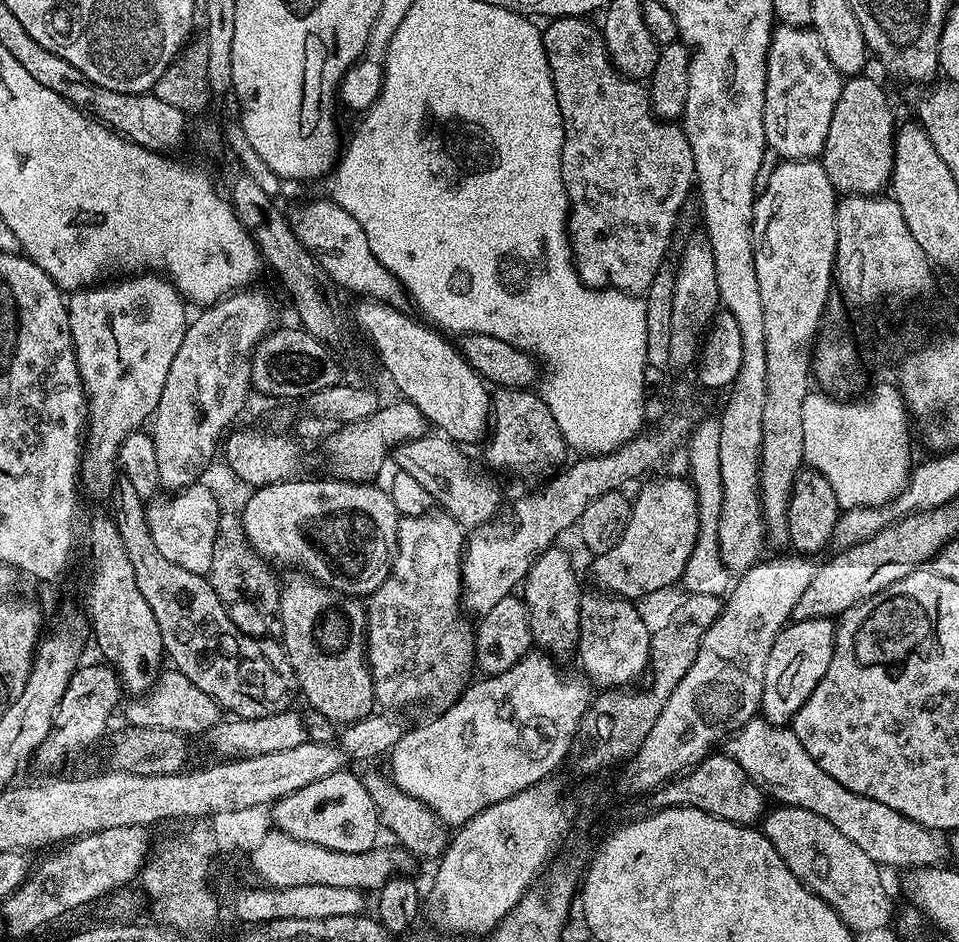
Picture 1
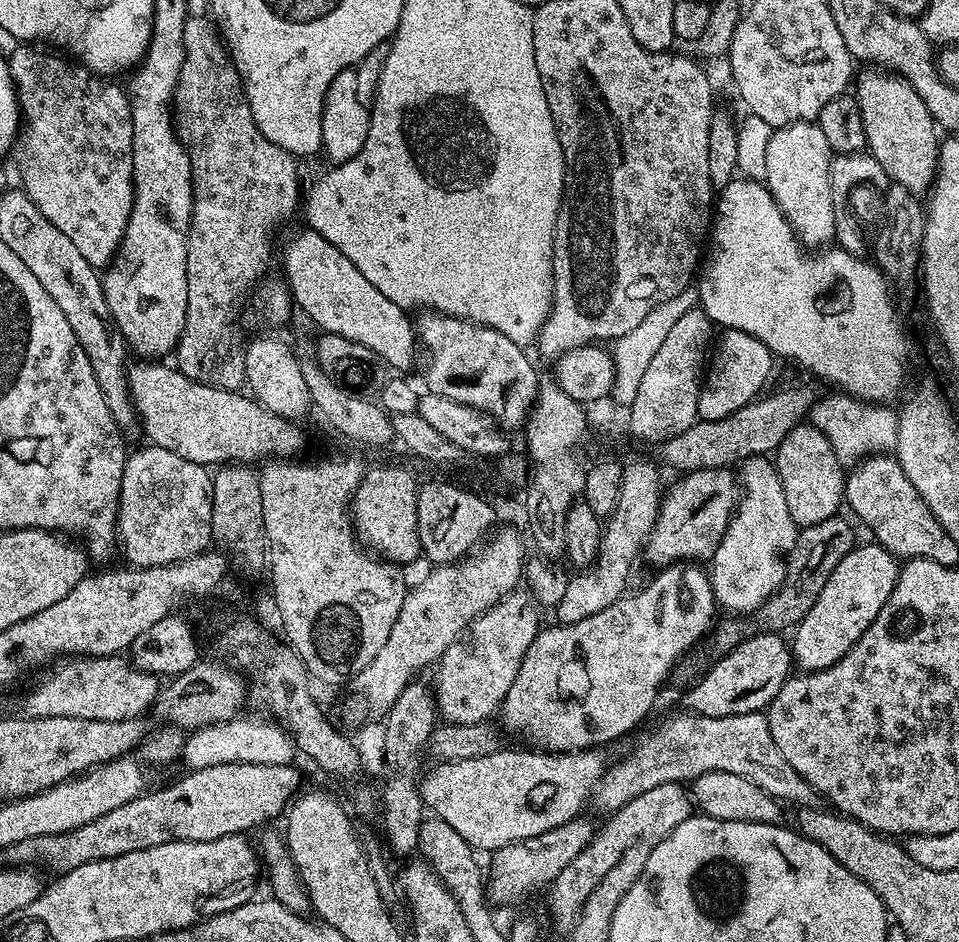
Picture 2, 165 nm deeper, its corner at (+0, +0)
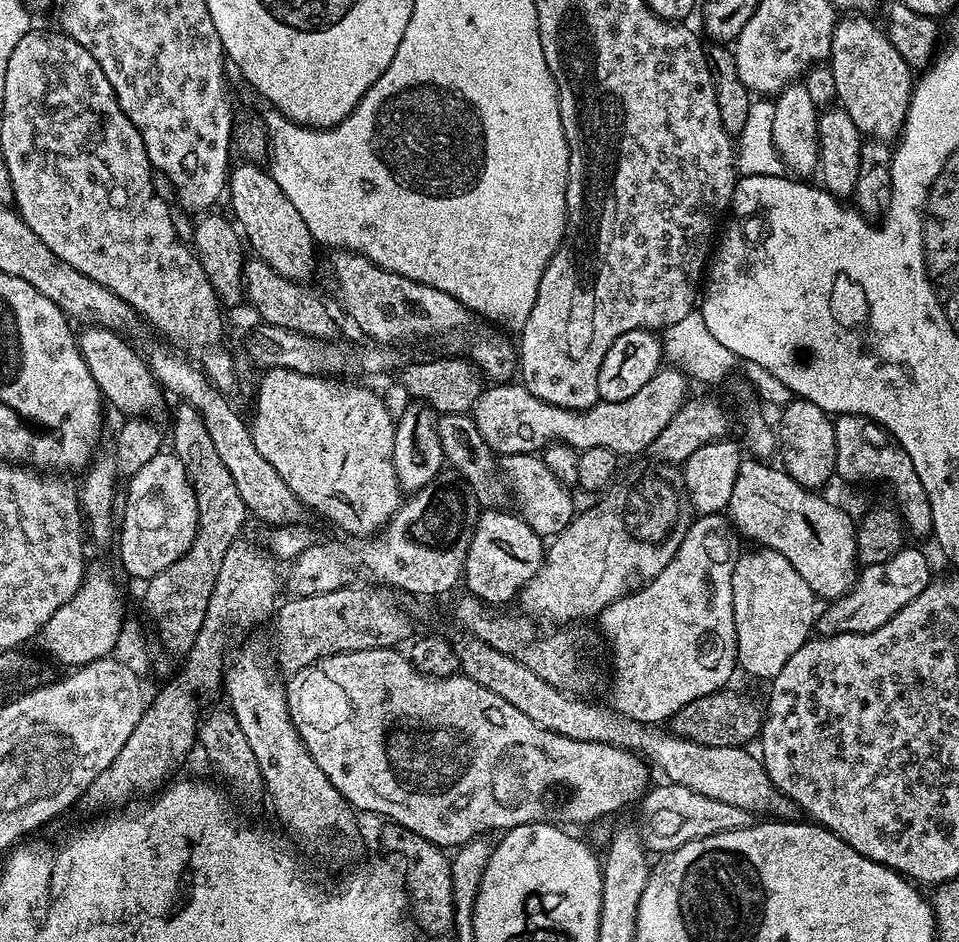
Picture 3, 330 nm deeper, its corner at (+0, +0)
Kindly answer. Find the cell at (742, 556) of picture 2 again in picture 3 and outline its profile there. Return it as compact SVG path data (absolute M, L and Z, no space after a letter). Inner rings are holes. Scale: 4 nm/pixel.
M765 547L756 551L760 552L737 555L732 575L732 617L736 631L734 660L750 675L768 682L813 635L818 619L818 598L781 552Z

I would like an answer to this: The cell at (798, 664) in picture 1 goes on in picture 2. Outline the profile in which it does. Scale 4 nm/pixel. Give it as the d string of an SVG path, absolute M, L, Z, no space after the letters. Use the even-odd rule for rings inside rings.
M875 542L857 543L855 548L834 566L834 574L822 586L818 602L810 609L810 614L802 618L790 636L790 647L795 667L801 673L817 672L834 666L866 634L870 622L878 618L878 610L886 606L886 598L896 585L901 565L881 544Z

